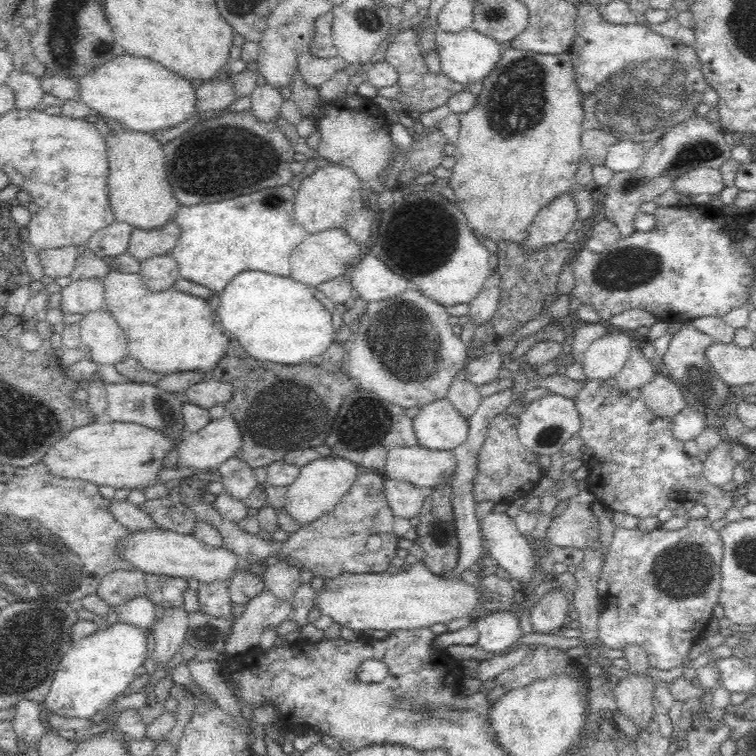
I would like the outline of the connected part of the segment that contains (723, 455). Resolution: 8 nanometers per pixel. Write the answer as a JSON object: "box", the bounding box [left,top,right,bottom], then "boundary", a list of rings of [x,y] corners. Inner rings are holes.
{"box":[703,437,736,487],"boundary":[[[725,437],[720,444],[707,455],[703,461],[703,473],[706,480],[717,487],[722,487],[728,484],[732,478],[736,461],[731,455],[731,442]]]}

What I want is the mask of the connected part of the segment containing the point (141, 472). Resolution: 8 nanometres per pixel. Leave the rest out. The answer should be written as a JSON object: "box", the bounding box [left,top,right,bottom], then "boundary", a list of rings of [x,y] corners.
{"box":[41,418,176,492],"boundary":[[[103,418],[67,432],[45,452],[41,462],[50,474],[60,478],[88,480],[98,486],[130,491],[135,488],[142,492],[144,488],[157,483],[158,472],[167,467],[165,456],[176,443],[159,430]]]}

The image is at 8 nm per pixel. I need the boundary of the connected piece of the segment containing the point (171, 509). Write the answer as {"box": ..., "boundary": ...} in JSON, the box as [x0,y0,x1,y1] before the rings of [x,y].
{"box":[139,497,196,536],"boundary":[[[168,497],[146,500],[139,508],[148,514],[158,527],[187,536],[194,534],[196,516],[184,504],[171,502]]]}

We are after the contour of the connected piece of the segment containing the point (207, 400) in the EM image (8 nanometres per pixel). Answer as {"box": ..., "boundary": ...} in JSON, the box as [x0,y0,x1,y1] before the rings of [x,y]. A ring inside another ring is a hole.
{"box":[186,377,233,408],"boundary":[[[207,377],[204,381],[191,384],[186,390],[187,400],[202,408],[225,405],[233,395],[231,384]]]}

